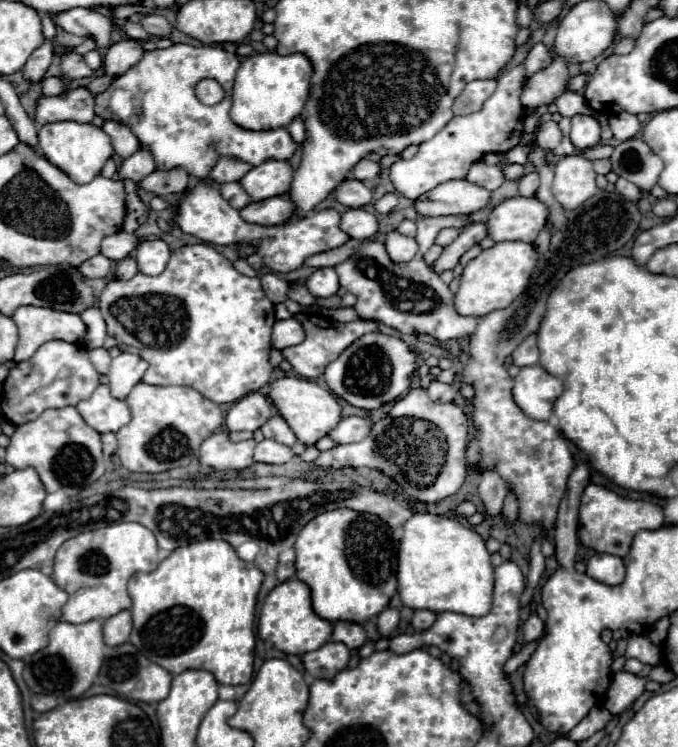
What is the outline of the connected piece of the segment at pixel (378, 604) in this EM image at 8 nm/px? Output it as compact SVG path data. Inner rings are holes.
M349 508L323 512L301 530L295 542L295 552L297 578L311 588L313 610L323 620L353 620L363 624L369 618L379 616L389 606L391 596L397 592L397 540L391 536L389 526L375 514L361 514Z

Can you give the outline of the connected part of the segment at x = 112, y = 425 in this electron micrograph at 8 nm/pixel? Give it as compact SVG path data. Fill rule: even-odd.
M101 384L89 400L81 400L81 404L77 404L77 410L83 420L99 434L117 432L131 420L127 402L113 398L109 386L105 384Z

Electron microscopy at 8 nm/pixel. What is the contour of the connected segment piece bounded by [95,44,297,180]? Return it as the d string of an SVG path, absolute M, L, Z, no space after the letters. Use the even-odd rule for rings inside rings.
M173 44L171 48L165 50L149 50L143 54L139 64L129 68L123 76L115 78L113 84L103 92L97 94L95 98L95 114L101 116L103 120L115 120L121 124L131 124L131 132L137 136L141 148L149 148L149 152L155 158L157 170L173 170L173 168L183 168L197 180L205 180L211 172L211 168L217 164L221 156L235 158L241 162L247 162L251 166L257 166L265 160L289 160L293 152L297 150L297 144L291 140L289 132L285 128L275 128L275 130L265 130L265 132L253 132L237 126L229 118L229 108L231 108L231 88L235 80L235 72L239 68L239 58L219 46L187 46L187 44ZM203 78L213 78L217 80L223 90L225 98L215 104L215 106L205 106L197 100L195 96L195 86Z

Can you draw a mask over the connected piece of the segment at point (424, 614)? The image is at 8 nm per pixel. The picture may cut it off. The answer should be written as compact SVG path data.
M417 610L411 618L411 624L417 632L421 632L421 630L427 630L435 622L435 618L437 618L437 614L431 610Z

